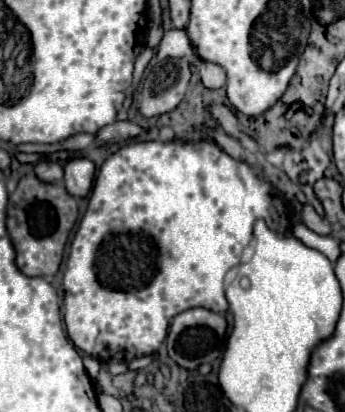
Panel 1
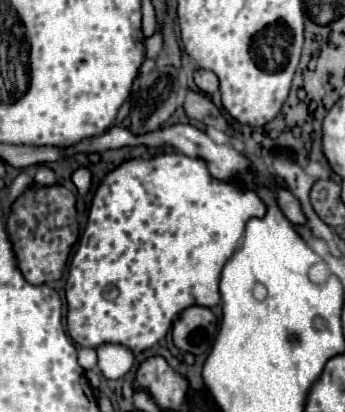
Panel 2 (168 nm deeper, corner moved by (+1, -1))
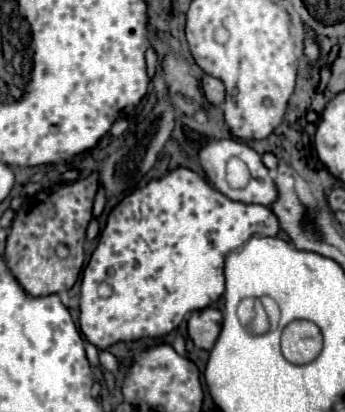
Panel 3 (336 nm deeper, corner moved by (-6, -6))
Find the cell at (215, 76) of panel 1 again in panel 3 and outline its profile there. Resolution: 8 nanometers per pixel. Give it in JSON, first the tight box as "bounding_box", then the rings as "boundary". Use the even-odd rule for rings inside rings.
{"bounding_box":[202,74,226,106],"boundary":[[[204,74],[204,78],[202,78],[202,88],[204,88],[204,94],[206,94],[206,98],[208,98],[210,104],[220,106],[220,104],[224,102],[226,90],[224,90],[224,84],[222,84],[218,78]]]}

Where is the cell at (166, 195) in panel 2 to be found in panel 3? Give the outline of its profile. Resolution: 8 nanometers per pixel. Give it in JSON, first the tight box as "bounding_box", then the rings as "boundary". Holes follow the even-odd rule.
{"bounding_box":[82,168,278,350],"boundary":[[[190,168],[152,178],[108,214],[98,246],[82,272],[82,334],[100,350],[118,342],[166,336],[178,328],[186,312],[218,302],[224,294],[224,258],[252,234],[278,234],[278,218],[270,208],[234,202]],[[102,282],[112,288],[108,298],[98,294]]]}

